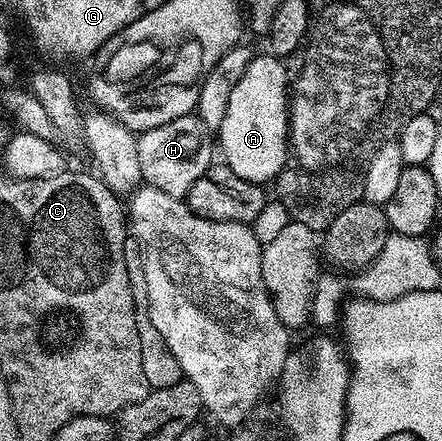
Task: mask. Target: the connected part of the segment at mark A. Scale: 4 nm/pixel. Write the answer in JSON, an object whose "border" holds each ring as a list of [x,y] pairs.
{"border":[[[255,54],[232,89],[224,121],[216,131],[221,158],[244,181],[269,184],[269,179],[283,174],[286,159],[288,163],[288,79],[286,83],[286,67],[282,63],[285,62],[277,55]]]}

